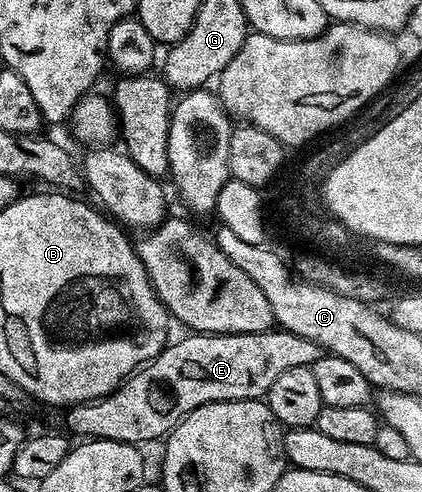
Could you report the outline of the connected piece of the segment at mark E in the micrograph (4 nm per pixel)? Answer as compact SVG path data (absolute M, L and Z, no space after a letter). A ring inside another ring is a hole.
M284 330L185 335L189 336L166 343L154 360L138 368L111 394L66 407L68 431L74 437L81 436L77 438L145 446L148 440L160 441L168 436L191 410L204 404L268 397L279 374L310 367L323 355L323 349L315 342Z

